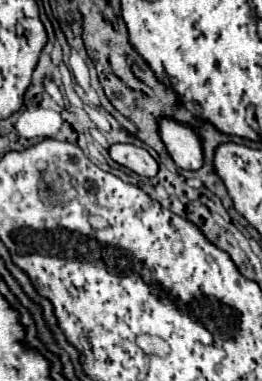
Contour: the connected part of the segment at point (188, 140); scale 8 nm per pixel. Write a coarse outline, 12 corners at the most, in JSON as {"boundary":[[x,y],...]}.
{"boundary":[[172,117],[158,121],[158,135],[184,171],[204,163],[194,127]]}

